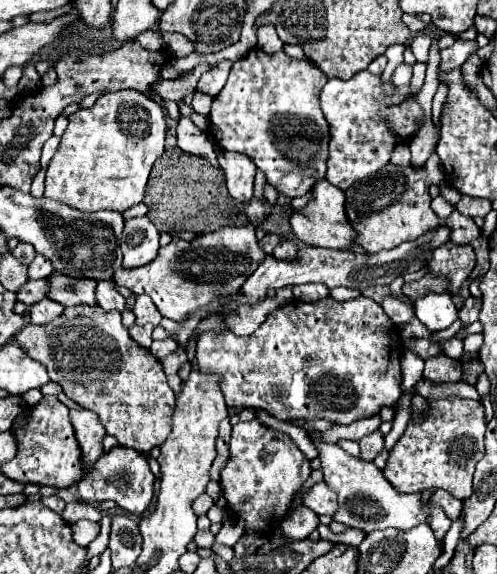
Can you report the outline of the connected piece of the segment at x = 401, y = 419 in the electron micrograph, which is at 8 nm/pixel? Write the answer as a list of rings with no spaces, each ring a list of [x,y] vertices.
[[[411,390],[411,392],[407,392],[401,400],[399,400],[399,408],[397,408],[397,412],[395,412],[395,422],[393,422],[393,428],[391,428],[391,432],[385,436],[385,448],[387,450],[391,450],[395,444],[397,444],[397,440],[401,438],[401,434],[405,432],[405,428],[407,428],[407,422],[409,422],[409,416],[411,416],[411,396],[413,396],[415,392]]]

